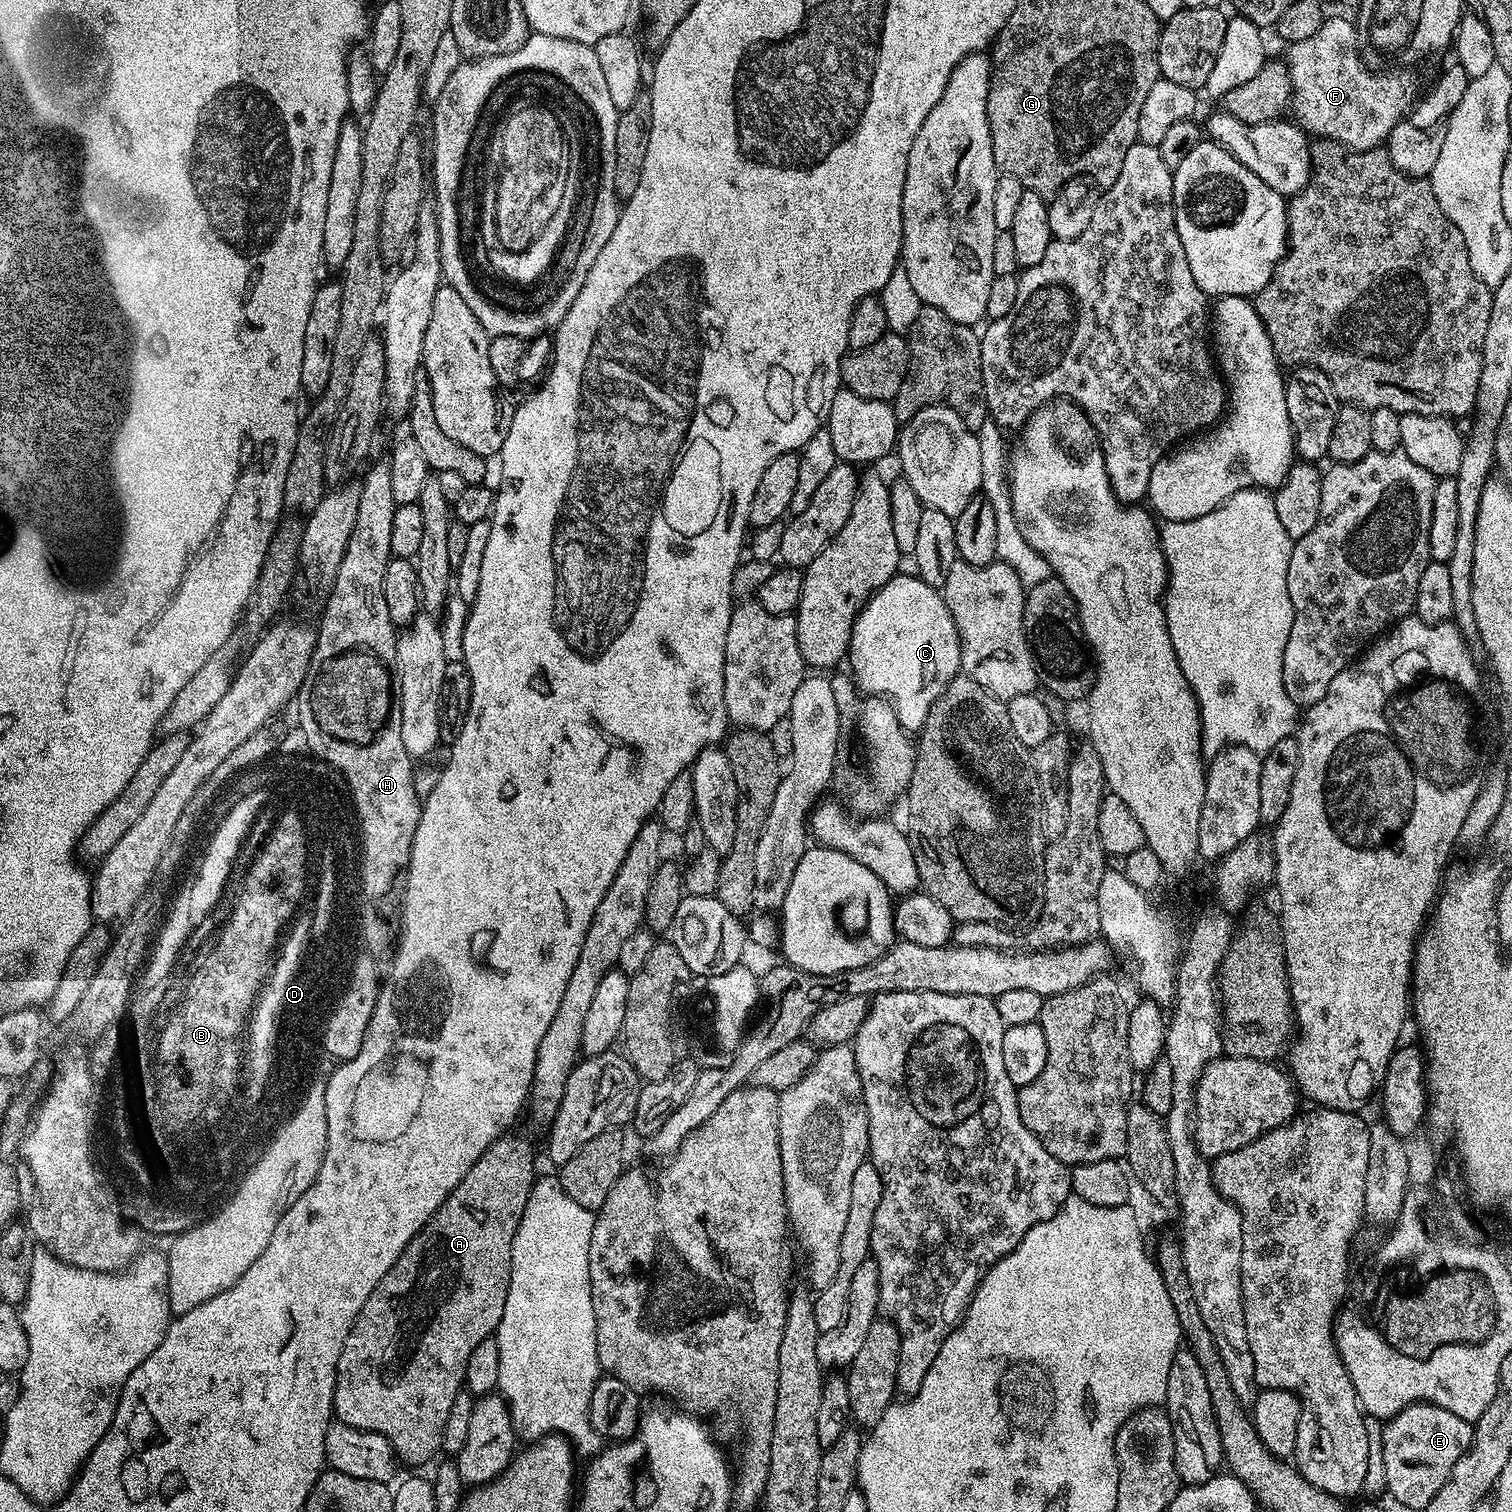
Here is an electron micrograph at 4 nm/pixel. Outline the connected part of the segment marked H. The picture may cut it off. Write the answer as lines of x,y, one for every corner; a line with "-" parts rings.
302,708
304,716
294,716
295,723
304,735
307,751
325,764
332,765
344,776
352,792
356,816
361,824
370,830
367,844
367,868
365,879
368,879
368,891
376,899
388,900
392,886
408,867
408,855
414,842
414,830
418,830
418,818
422,807
422,799
414,788
414,759
406,752
402,742
402,714
400,708
394,708
388,730
382,734
378,742
372,744
370,750
362,754
362,750
346,750
340,744
332,744
324,740
324,734
316,734
312,722
306,718
306,708

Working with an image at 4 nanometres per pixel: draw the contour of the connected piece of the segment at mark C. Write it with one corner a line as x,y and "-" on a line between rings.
904,575
893,576
890,582
886,582
886,586
879,588
864,603
864,608
857,614
852,627
846,664
852,667
861,690
868,692
864,694
871,694
876,698
886,697
905,732
916,734
926,722
930,706
934,706
934,702
943,694
946,686
961,671
960,639
954,626
954,618
950,618
950,610
946,610
943,595
919,576

